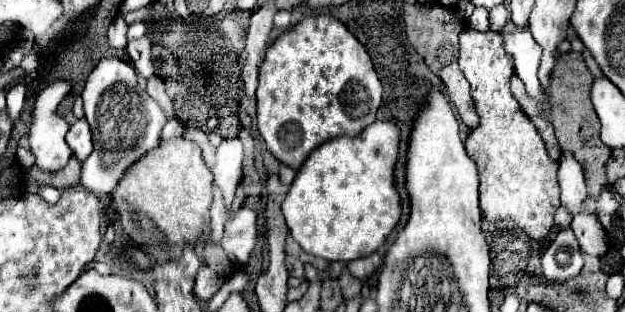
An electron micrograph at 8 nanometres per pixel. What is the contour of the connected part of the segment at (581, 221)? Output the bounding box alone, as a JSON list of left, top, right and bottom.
[571,215,607,255]

